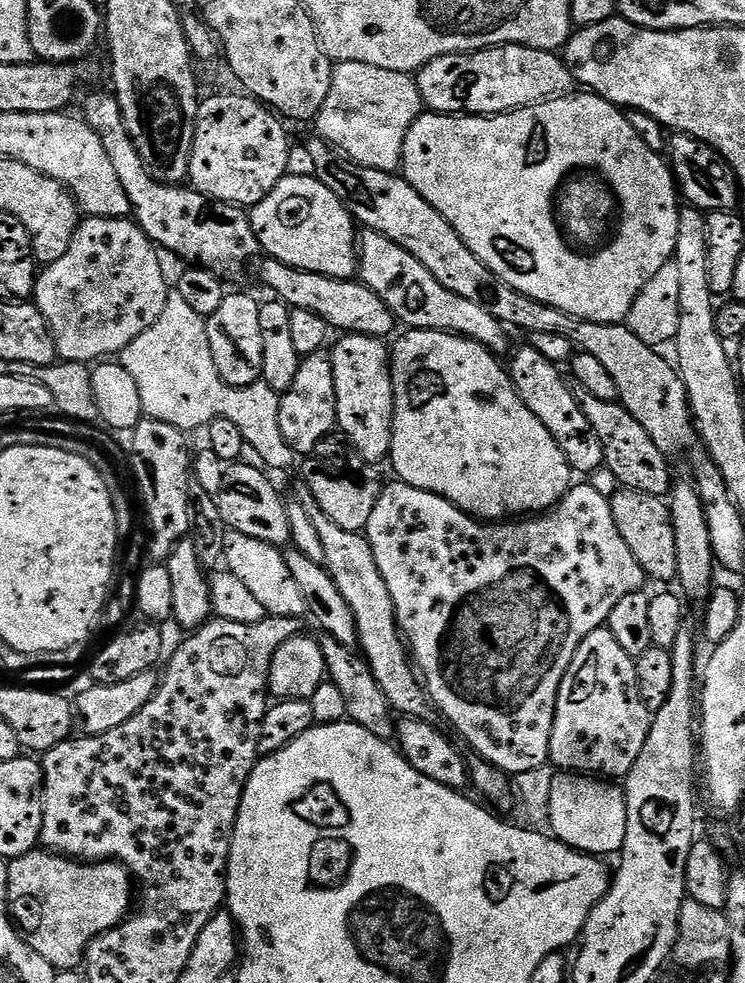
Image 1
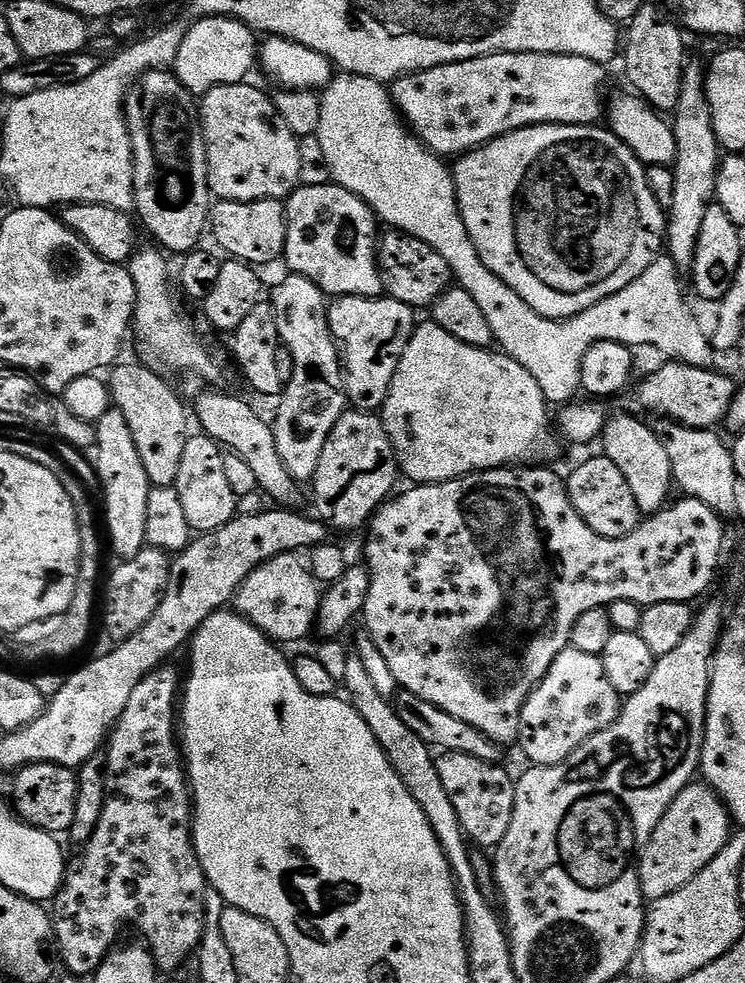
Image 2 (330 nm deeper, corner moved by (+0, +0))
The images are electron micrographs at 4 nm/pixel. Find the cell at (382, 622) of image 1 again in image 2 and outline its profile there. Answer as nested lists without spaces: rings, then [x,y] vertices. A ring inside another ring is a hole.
[[[204,392],[196,400],[194,420],[201,424],[203,435],[216,441],[221,448],[238,454],[254,473],[257,489],[276,506],[296,506],[300,500],[301,485],[292,477],[290,470],[278,455],[274,430],[250,405],[236,396],[223,396],[220,392]]]

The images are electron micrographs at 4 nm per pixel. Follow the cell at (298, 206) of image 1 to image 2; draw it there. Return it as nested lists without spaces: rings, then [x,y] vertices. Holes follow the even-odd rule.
[[[216,200],[210,213],[210,236],[212,232],[216,239],[215,247],[225,257],[253,266],[279,261],[283,257],[287,229],[288,214],[285,205],[278,200],[255,200],[249,204]]]

